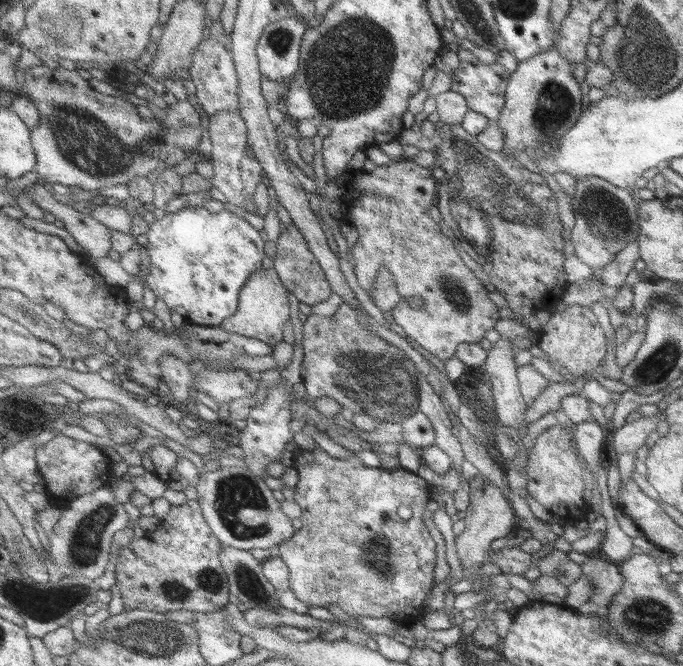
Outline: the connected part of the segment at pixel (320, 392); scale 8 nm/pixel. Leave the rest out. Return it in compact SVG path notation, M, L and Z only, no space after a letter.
M343 303L330 317L309 314L304 324L304 383L308 398L334 398L340 406L367 414L379 423L401 423L418 407L418 371L398 347L360 326L357 310Z

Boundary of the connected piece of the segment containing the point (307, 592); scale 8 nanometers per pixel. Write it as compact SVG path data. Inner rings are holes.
M318 444L313 449L304 450L299 452L297 457L297 470L300 472L299 482L296 486L295 501L304 508L301 521L303 527L296 532L296 535L287 542L284 542L280 547L279 556L288 564L291 571L291 586L295 591L296 596L306 602L310 608L328 608L332 604L336 604L338 608L341 608L349 614L352 618L358 618L358 616L370 616L370 618L390 618L396 623L400 623L403 626L408 626L422 619L422 616L426 613L424 608L424 600L430 593L430 590L434 588L434 567L436 561L436 544L430 536L427 527L424 524L423 516L427 510L427 504L431 499L430 495L430 477L420 472L418 474L412 474L412 471L404 469L391 469L390 467L368 467L364 465L364 462L356 455L356 451L350 451L350 456L347 458L336 458L328 455ZM401 506L409 507L412 511L412 518L409 520L401 519L398 514L398 508Z

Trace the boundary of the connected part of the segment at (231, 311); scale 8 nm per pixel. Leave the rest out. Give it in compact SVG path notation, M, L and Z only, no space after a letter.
M190 205L154 221L146 235L152 260L147 275L151 290L185 320L200 325L222 325L238 313L244 286L263 268L267 257L262 231L230 209L214 213Z

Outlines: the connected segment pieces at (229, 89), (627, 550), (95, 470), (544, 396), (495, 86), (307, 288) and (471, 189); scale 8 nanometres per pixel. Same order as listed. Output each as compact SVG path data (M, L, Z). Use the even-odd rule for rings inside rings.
M213 36L204 40L199 49L194 52L189 72L192 76L191 80L197 87L196 95L199 103L211 117L221 113L241 112L239 70L234 55L227 46Z
M608 494L602 495L601 515L606 519L606 535L602 541L599 553L609 562L618 564L633 556L633 539L625 534L617 523L614 508Z
M64 433L56 435L50 443L37 448L39 472L44 476L46 494L54 502L54 506L70 507L76 498L84 497L95 490L104 488L113 483L115 477L110 462L115 460L106 454L101 447L90 442L80 442Z
M580 381L576 383L553 382L534 399L533 404L527 406L524 412L524 421L526 426L534 420L542 418L547 412L558 411L560 409L560 401L568 395L576 395L581 392Z
M460 49L456 52L460 59L460 66L451 74L451 88L460 94L467 103L467 108L486 116L490 121L496 121L505 104L505 91L507 88L509 73L500 64L484 64L478 60L472 52Z
M295 224L292 225L292 228L284 227L282 238L278 242L278 258L272 268L276 268L284 284L300 301L304 309L320 304L322 300L326 300L332 294L330 283L321 269L320 261L312 252L310 243L302 231Z
M438 121L435 131L442 138L442 143L433 150L436 153L435 168L439 174L436 205L442 214L444 226L452 229L463 249L490 276L496 292L506 301L506 309L514 314L512 320L524 325L530 332L526 318L538 311L556 310L568 287L564 271L564 226L558 214L557 197L540 173L529 172L514 157L507 156L502 151L492 152L484 148L476 136L470 136L459 124L449 125ZM452 200L461 205L461 225L457 225L456 218L452 216Z

